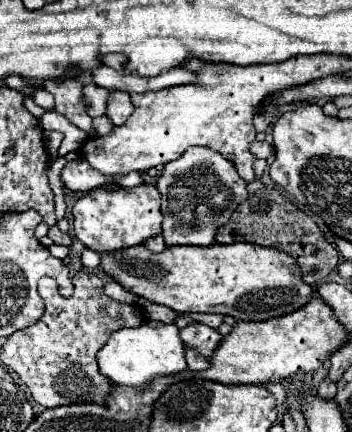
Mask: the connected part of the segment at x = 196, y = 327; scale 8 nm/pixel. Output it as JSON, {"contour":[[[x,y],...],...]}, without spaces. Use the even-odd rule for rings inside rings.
{"contour":[[[190,324],[184,330],[180,330],[180,338],[186,346],[196,348],[204,358],[212,358],[216,348],[222,342],[222,336],[218,330],[206,326],[206,324]]]}

